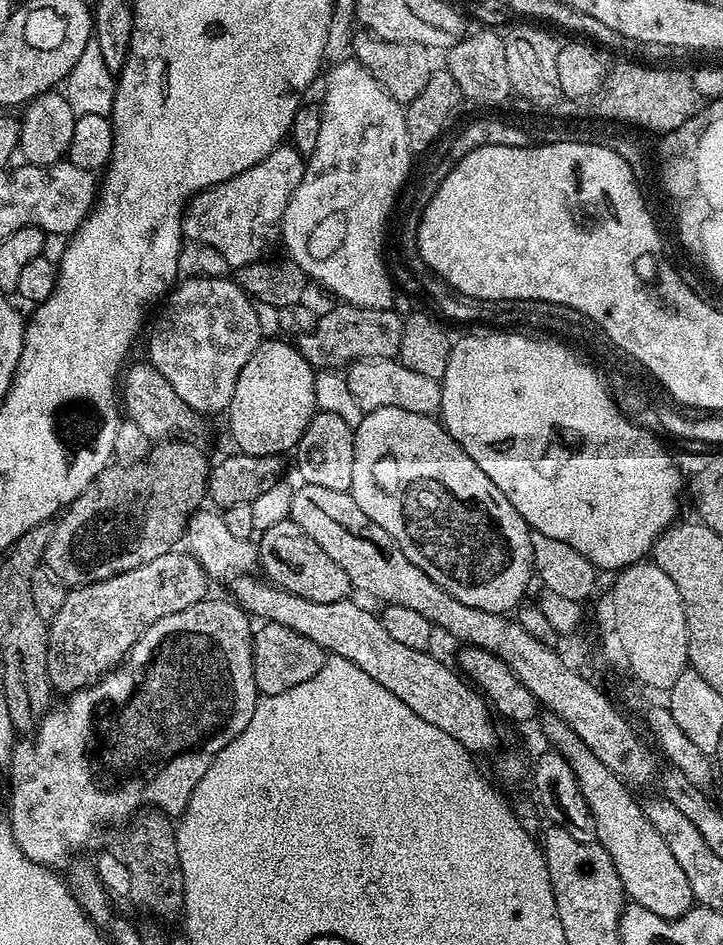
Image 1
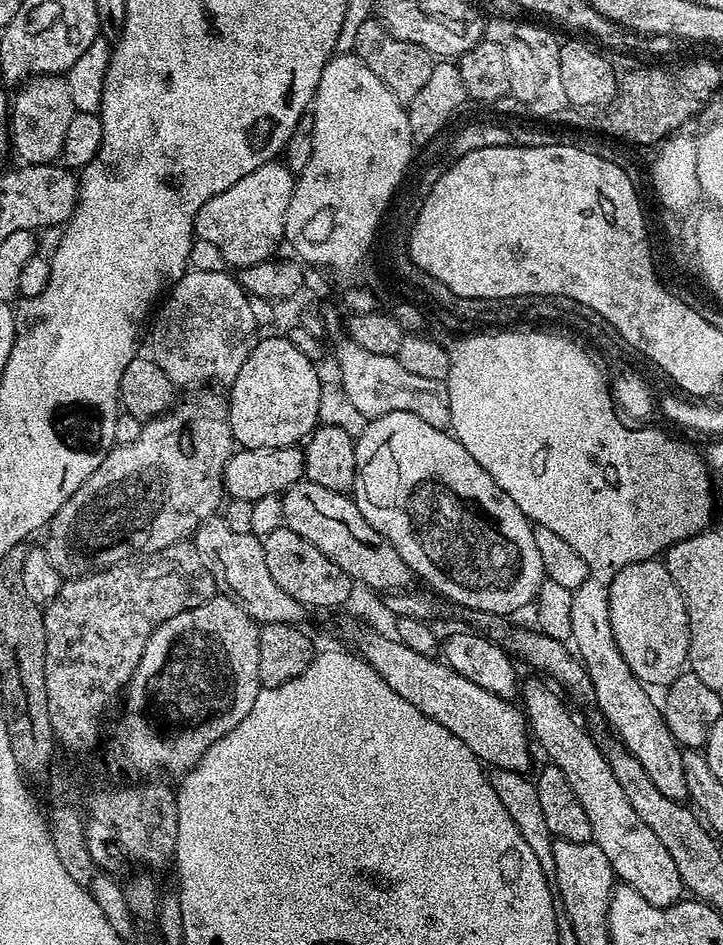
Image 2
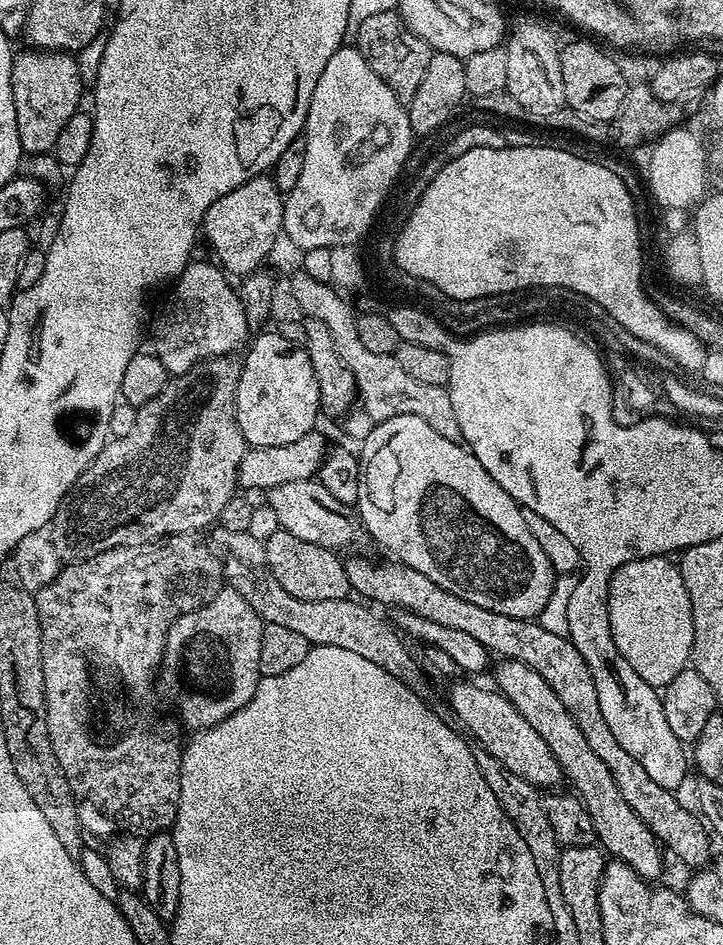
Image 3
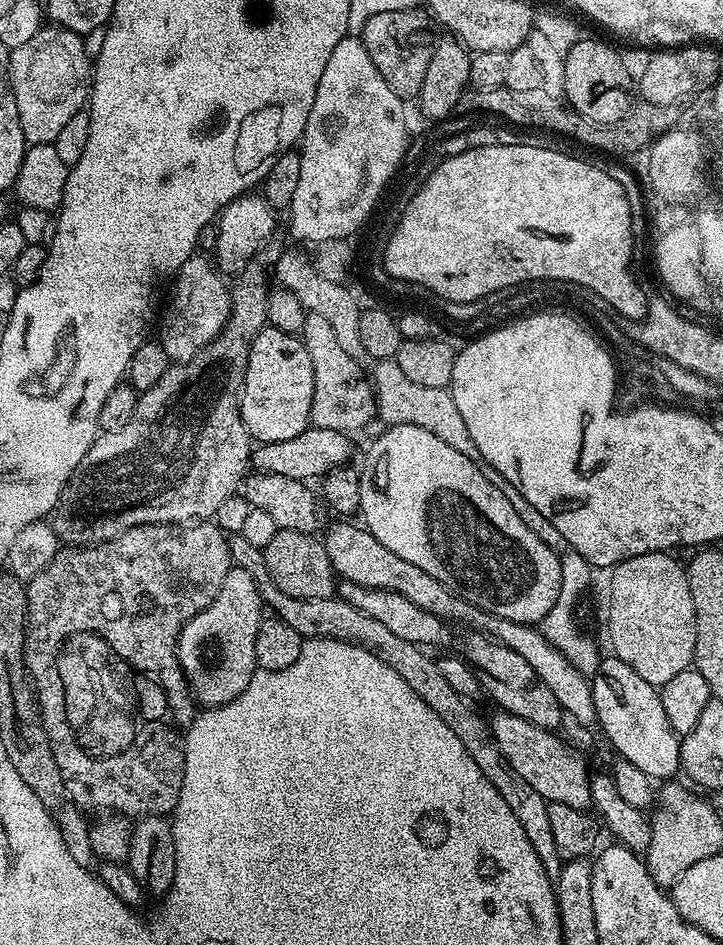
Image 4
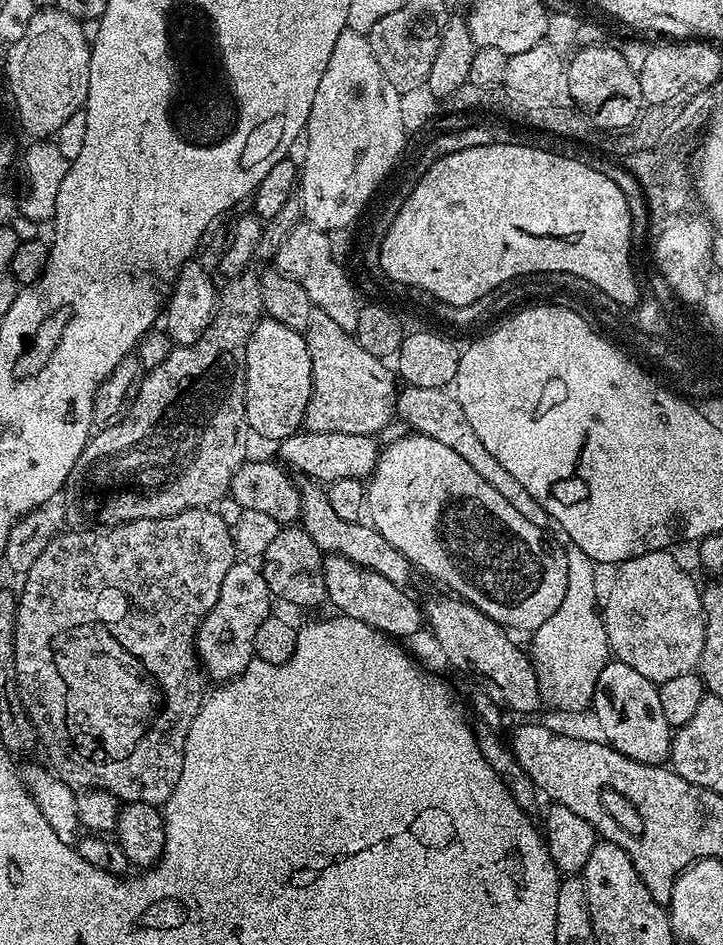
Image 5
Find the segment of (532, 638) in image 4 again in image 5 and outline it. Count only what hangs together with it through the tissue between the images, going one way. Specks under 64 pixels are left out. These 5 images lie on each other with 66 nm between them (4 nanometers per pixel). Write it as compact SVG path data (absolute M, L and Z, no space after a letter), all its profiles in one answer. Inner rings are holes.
M304 482L299 485L299 489L299 527L303 528L306 534L310 534L310 538L314 538L314 542L320 547L321 552L341 556L352 564L382 574L382 578L390 578L390 582L401 586L407 585L407 580L414 575L412 563L401 552L394 550L394 546L390 546L390 542L386 542L386 538L382 538L382 534L377 528L373 528L368 522L346 521L338 518L334 514L333 507L330 506L327 491L319 483Z

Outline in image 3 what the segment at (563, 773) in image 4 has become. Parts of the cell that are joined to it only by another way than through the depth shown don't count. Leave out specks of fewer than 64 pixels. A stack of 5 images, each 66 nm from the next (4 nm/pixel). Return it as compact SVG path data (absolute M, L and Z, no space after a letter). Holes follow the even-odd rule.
M456 684L448 692L448 704L456 715L455 723L479 747L498 758L498 762L502 762L506 770L518 774L518 778L541 790L555 789L552 787L561 782L560 763L556 761L554 754L550 754L550 746L542 742L542 734L536 733L534 726L530 726L530 722L526 722L526 718L522 718L522 714L518 714L518 710L514 710L511 702L495 687L479 688L476 684Z

